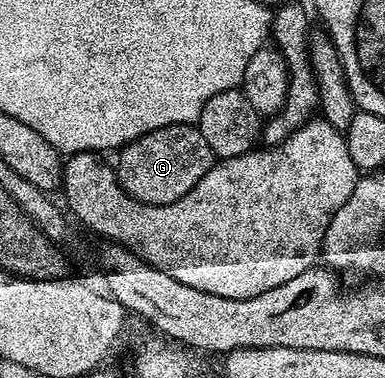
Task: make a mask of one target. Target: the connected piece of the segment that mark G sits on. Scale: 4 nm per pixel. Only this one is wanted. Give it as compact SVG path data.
M177 123L164 129L156 129L127 143L121 148L118 157L116 174L120 186L132 198L152 205L168 205L172 201L180 201L180 197L192 190L196 181L200 181L200 177L204 177L204 173L208 173L208 169L216 162L216 156L197 126L189 123Z

